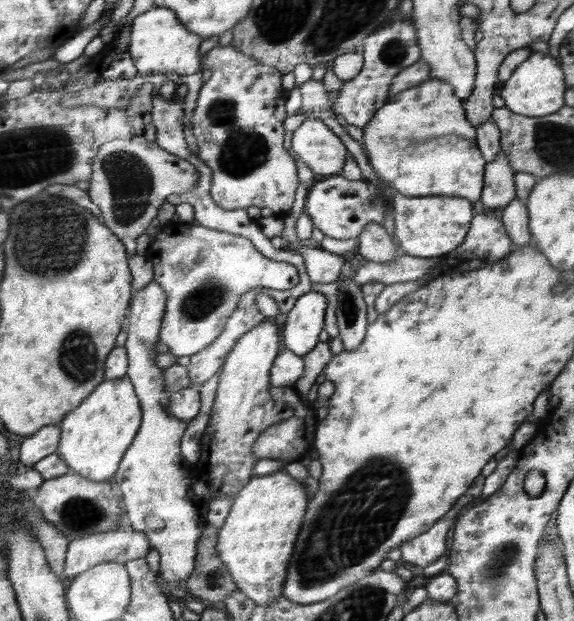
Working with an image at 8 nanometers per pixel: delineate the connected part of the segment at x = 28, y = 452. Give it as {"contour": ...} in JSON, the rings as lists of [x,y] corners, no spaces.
{"contour":[[[50,424],[40,428],[36,434],[26,436],[20,445],[20,463],[33,467],[38,461],[57,452],[60,439],[59,424]]]}

